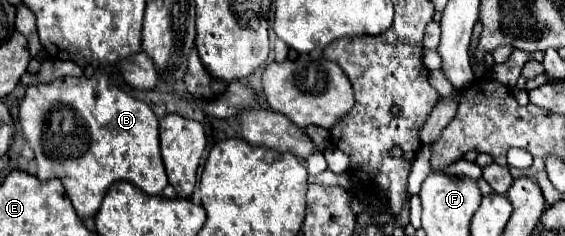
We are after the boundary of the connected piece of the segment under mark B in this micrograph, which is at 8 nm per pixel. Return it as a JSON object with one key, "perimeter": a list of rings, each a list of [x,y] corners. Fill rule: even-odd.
{"perimeter":[[[97,74],[97,78],[67,76],[67,78],[57,78],[55,82],[49,82],[49,84],[29,86],[19,106],[19,124],[21,124],[23,136],[27,138],[29,146],[35,152],[37,178],[39,180],[59,178],[79,218],[95,216],[107,188],[117,180],[127,180],[133,186],[141,188],[145,194],[161,194],[163,188],[169,184],[165,166],[161,160],[157,116],[145,102],[129,96],[105,74]]]}

